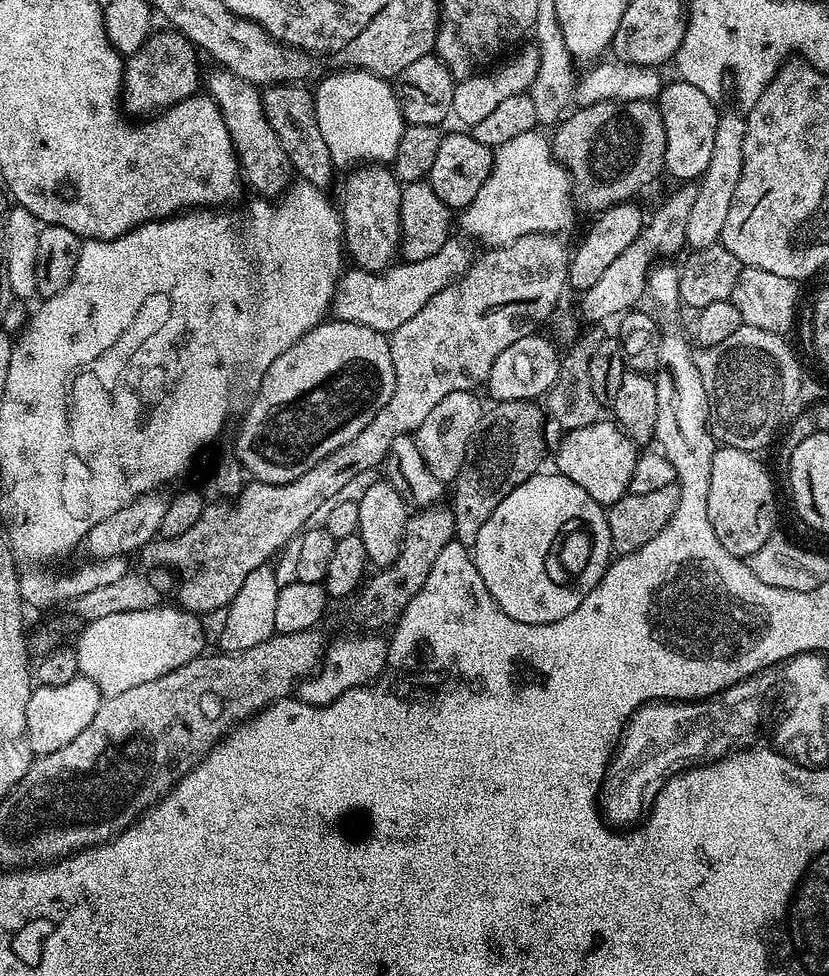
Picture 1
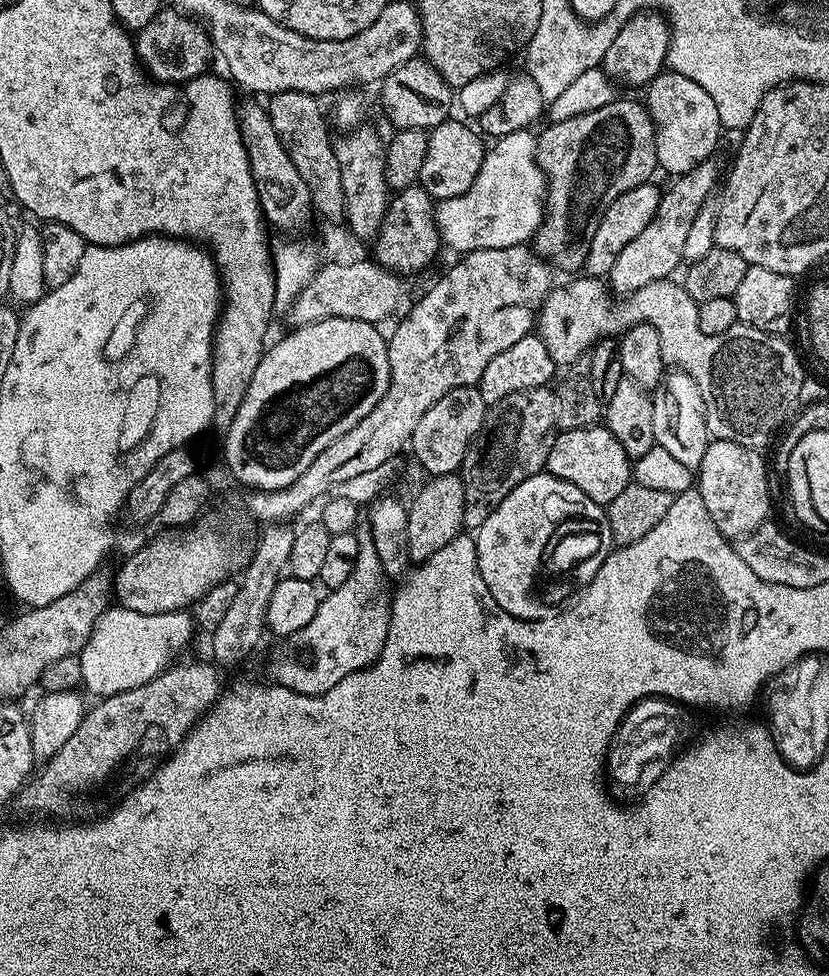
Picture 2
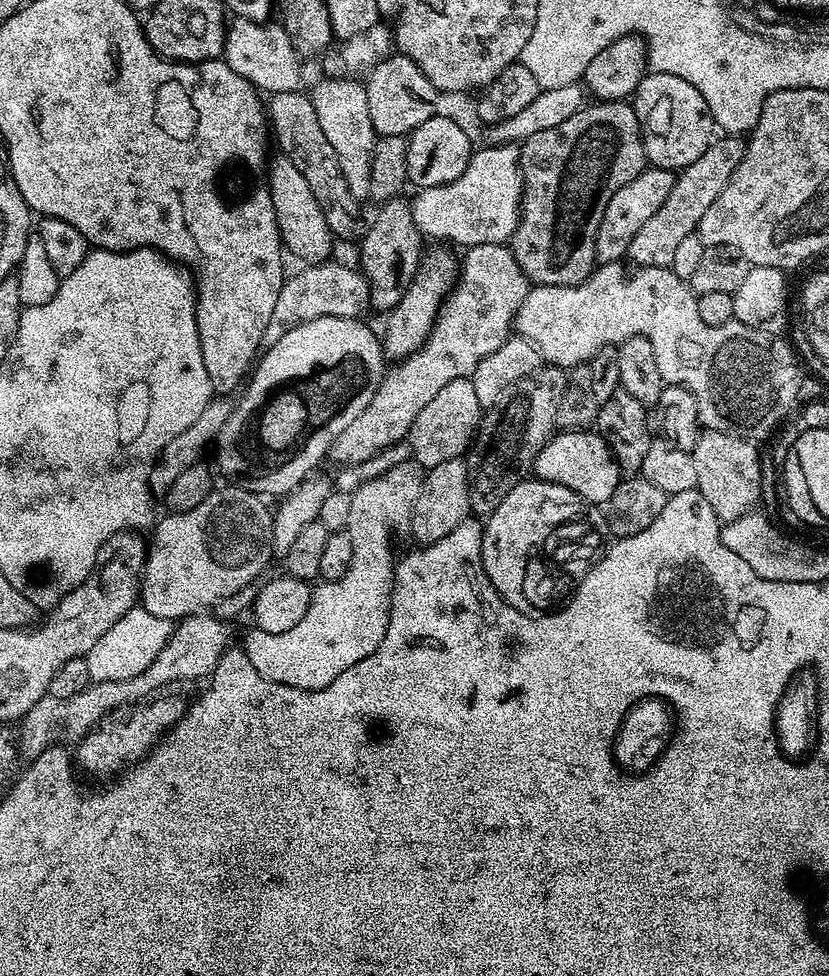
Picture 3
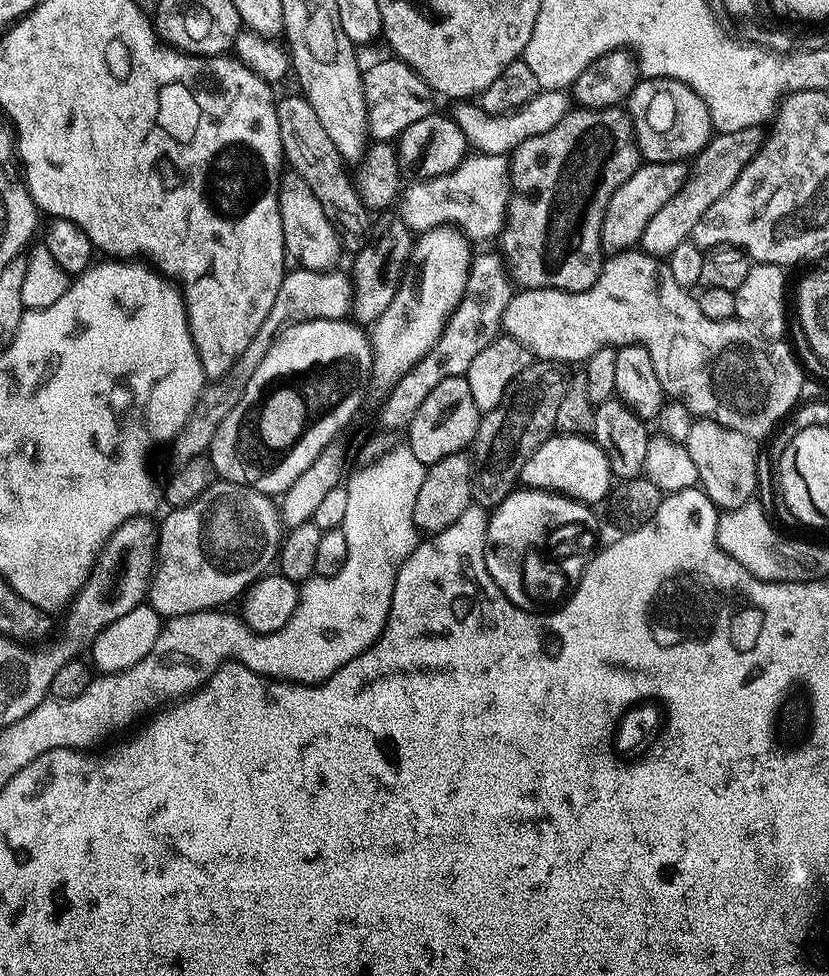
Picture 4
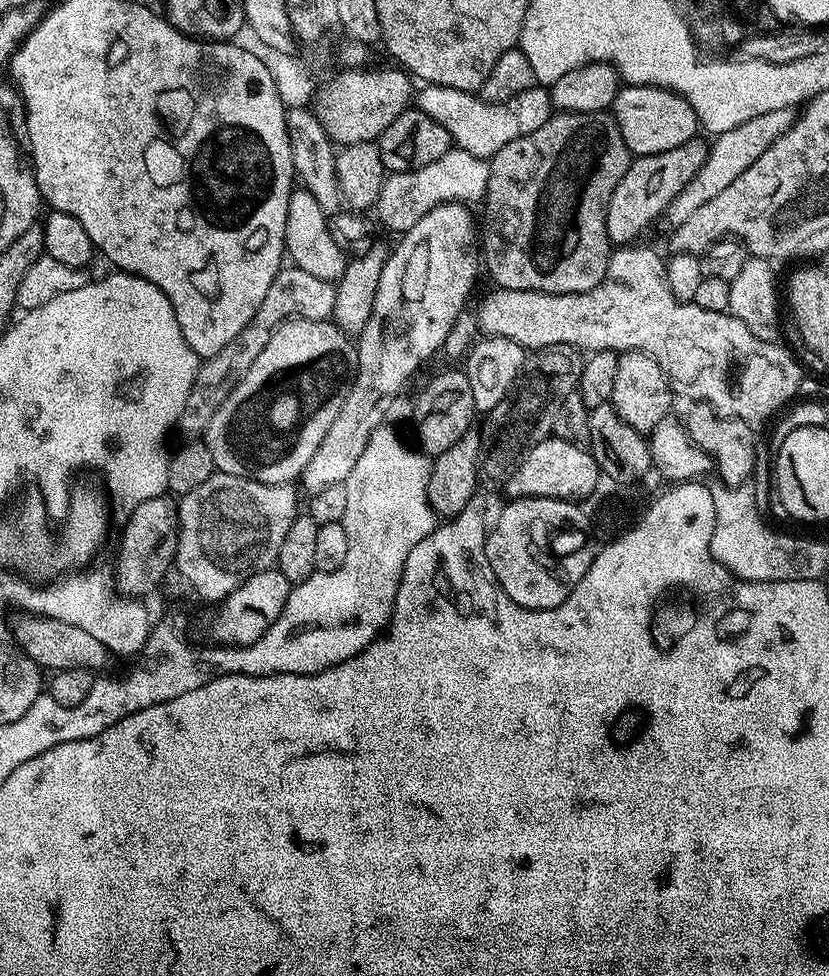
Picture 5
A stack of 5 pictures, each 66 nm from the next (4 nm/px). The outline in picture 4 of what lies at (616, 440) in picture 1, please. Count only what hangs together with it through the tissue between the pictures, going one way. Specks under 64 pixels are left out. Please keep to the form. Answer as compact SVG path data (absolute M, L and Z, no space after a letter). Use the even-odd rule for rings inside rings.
M553 434L534 454L530 454L526 466L522 466L519 483L528 490L554 492L579 500L581 504L596 506L599 500L607 501L614 488L614 477L606 454L588 436Z

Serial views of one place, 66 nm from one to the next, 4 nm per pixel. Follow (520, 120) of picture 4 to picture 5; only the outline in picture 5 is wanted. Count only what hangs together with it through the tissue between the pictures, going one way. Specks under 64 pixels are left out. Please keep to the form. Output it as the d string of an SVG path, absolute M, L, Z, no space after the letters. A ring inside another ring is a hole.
M424 84L421 89L415 93L415 107L434 118L440 126L445 126L458 148L480 159L490 160L508 142L538 130L554 112L551 93L541 85L524 90L515 101L506 105L490 103L475 93L455 90L454 87Z

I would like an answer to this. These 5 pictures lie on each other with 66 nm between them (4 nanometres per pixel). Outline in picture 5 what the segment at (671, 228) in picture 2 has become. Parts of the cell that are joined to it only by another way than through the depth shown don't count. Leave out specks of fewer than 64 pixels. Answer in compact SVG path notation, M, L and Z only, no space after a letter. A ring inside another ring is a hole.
M796 108L770 110L767 114L758 114L758 118L750 118L750 122L742 122L742 126L734 126L734 130L719 133L713 139L716 141L711 141L706 162L702 162L702 170L698 170L698 174L694 174L694 178L690 178L690 182L686 182L684 189L670 202L666 213L669 225L686 222L686 218L690 218L690 214L695 214L701 206L706 206L714 194L722 194L722 190L726 190L726 186L730 186L738 174L746 174L746 170L754 166L754 162L758 162L758 158L762 158L762 154L766 154L766 150L770 150L770 146L774 146L782 134L786 134L786 130L792 128L797 115Z

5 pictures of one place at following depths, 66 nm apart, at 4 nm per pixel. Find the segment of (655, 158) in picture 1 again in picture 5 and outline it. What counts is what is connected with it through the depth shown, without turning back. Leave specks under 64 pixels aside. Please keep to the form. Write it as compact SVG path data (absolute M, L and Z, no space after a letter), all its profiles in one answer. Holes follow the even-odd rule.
M557 111L549 120L542 123L538 130L518 137L506 146L502 146L490 159L488 168L488 192L484 195L482 209L484 208L484 228L482 224L482 264L492 275L493 285L506 290L530 290L531 292L544 292L550 294L574 294L594 290L602 282L608 269L610 245L606 234L606 210L610 206L610 198L618 182L622 182L622 174L633 162L633 154L622 138L622 130L618 130L616 117L608 112L562 112Z

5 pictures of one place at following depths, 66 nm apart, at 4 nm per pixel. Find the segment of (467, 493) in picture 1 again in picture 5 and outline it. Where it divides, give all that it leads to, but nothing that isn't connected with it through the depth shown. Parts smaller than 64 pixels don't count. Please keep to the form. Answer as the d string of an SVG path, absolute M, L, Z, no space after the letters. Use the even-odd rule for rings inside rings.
M565 344L532 350L524 357L524 365L512 388L483 417L484 425L478 428L480 438L480 474L479 479L488 484L503 486L518 470L518 466L528 451L552 436L554 417L566 398L577 391L580 375L584 369L585 357L581 349Z

